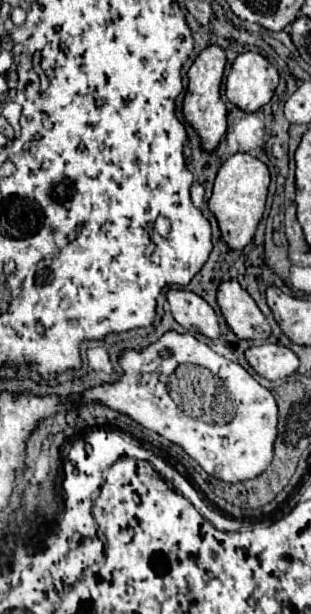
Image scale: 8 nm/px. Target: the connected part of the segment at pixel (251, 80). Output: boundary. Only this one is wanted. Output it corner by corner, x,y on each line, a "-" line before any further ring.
242,53
226,77
226,99
242,111
264,107
278,85
278,71
260,53

